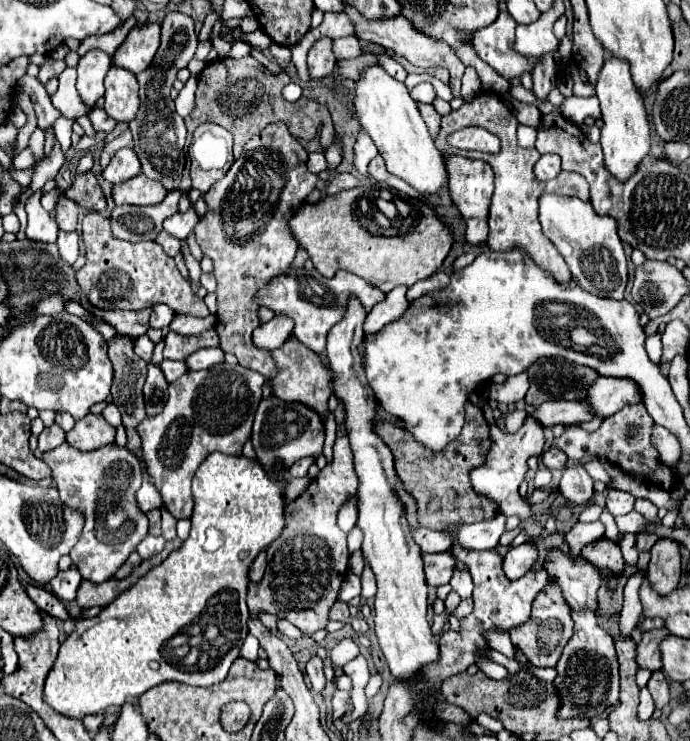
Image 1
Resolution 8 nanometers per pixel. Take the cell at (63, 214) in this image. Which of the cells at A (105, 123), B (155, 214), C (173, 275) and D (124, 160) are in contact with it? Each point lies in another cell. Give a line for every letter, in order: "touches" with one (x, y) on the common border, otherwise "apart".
A: apart
B: apart
C: touches (79, 222)
D: apart

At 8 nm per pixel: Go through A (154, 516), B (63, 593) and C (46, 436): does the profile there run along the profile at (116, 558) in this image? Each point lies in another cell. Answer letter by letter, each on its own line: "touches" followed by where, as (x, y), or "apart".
A: touches (148, 523)
B: touches (78, 570)
C: touches (55, 447)

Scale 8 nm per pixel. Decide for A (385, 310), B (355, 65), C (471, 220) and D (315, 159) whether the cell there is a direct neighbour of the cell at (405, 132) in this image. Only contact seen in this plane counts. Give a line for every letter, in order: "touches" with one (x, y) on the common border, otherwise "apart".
A: apart
B: touches (365, 69)
C: touches (447, 171)
D: apart

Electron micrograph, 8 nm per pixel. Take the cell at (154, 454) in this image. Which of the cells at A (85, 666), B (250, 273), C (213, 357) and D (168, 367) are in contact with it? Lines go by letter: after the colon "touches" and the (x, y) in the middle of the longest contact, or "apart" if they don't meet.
A: touches (197, 469)
B: touches (254, 370)
C: touches (206, 368)
D: touches (179, 377)

